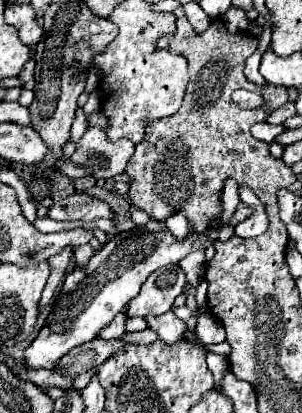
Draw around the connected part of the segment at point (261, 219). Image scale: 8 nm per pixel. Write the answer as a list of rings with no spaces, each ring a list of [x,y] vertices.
[[[255,206],[255,210],[257,210],[257,212],[255,212],[247,222],[235,226],[235,234],[237,234],[237,236],[241,236],[241,238],[261,236],[261,234],[269,228],[269,220],[267,220],[267,212],[265,212],[265,208],[259,210],[259,206]]]

